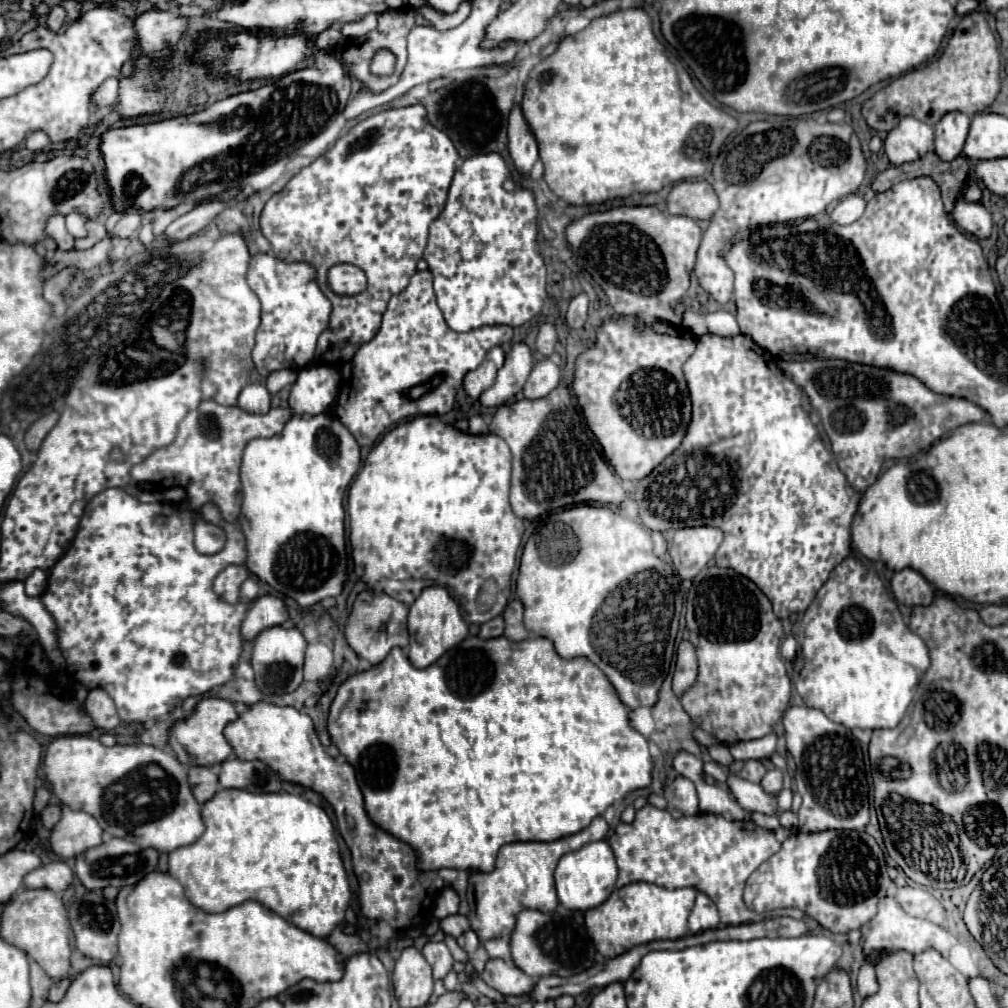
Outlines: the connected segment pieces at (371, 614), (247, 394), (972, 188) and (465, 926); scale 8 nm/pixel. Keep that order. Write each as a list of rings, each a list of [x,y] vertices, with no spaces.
[[[362,591],[356,597],[356,601],[352,605],[352,613],[348,617],[346,641],[362,659],[368,659],[372,665],[378,665],[390,653],[392,647],[406,647],[408,645],[406,617],[408,617],[408,607],[404,603],[392,599],[386,593]]]
[[[262,383],[246,385],[238,395],[238,407],[248,413],[266,413],[270,409],[270,393]]]
[[[970,179],[968,183],[966,183],[966,187],[964,187],[964,193],[962,193],[962,199],[966,199],[966,201],[980,201],[980,197],[982,197],[982,191],[980,191],[980,187]]]
[[[450,915],[450,917],[446,917],[446,919],[440,921],[440,929],[446,935],[460,937],[462,933],[466,933],[470,929],[470,919],[464,917],[464,915]]]

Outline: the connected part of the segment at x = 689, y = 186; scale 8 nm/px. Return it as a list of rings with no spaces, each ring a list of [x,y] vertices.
[[[680,181],[668,195],[668,213],[692,219],[710,219],[718,209],[718,197],[708,181]]]

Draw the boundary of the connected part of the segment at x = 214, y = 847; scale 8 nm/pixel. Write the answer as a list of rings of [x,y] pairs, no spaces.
[[[282,788],[278,793],[250,793],[250,791],[244,791],[244,789],[220,789],[210,801],[206,801],[202,805],[202,821],[206,825],[202,837],[196,843],[188,845],[188,847],[174,849],[168,857],[168,873],[182,883],[182,887],[186,891],[186,897],[190,899],[192,905],[196,905],[198,909],[202,909],[206,913],[222,913],[222,911],[226,911],[234,905],[240,905],[240,903],[252,899],[252,901],[258,901],[258,903],[266,905],[268,909],[272,909],[274,913],[278,913],[286,921],[290,921],[292,925],[298,925],[300,929],[306,929],[306,933],[310,933],[314,937],[328,937],[334,927],[338,927],[340,923],[343,923],[344,911],[346,911],[348,899],[350,899],[350,885],[348,885],[348,877],[346,877],[346,871],[340,858],[338,843],[334,839],[334,825],[328,819],[328,815],[324,813],[322,807],[318,807],[318,805],[298,797],[298,795],[292,795],[292,793],[288,793]]]

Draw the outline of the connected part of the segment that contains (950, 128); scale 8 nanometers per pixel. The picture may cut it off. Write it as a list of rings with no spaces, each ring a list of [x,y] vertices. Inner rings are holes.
[[[946,113],[936,123],[936,153],[942,161],[952,161],[962,153],[966,135],[970,127],[970,117],[964,113]]]

